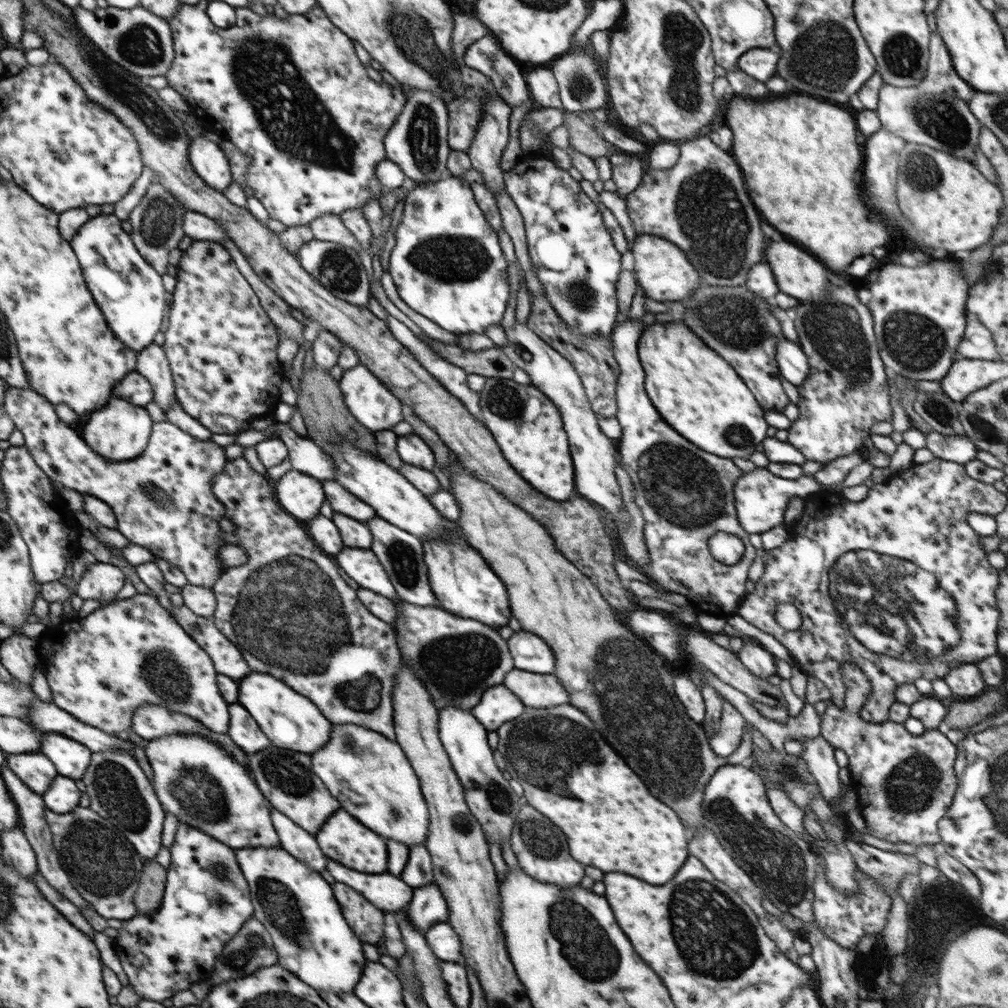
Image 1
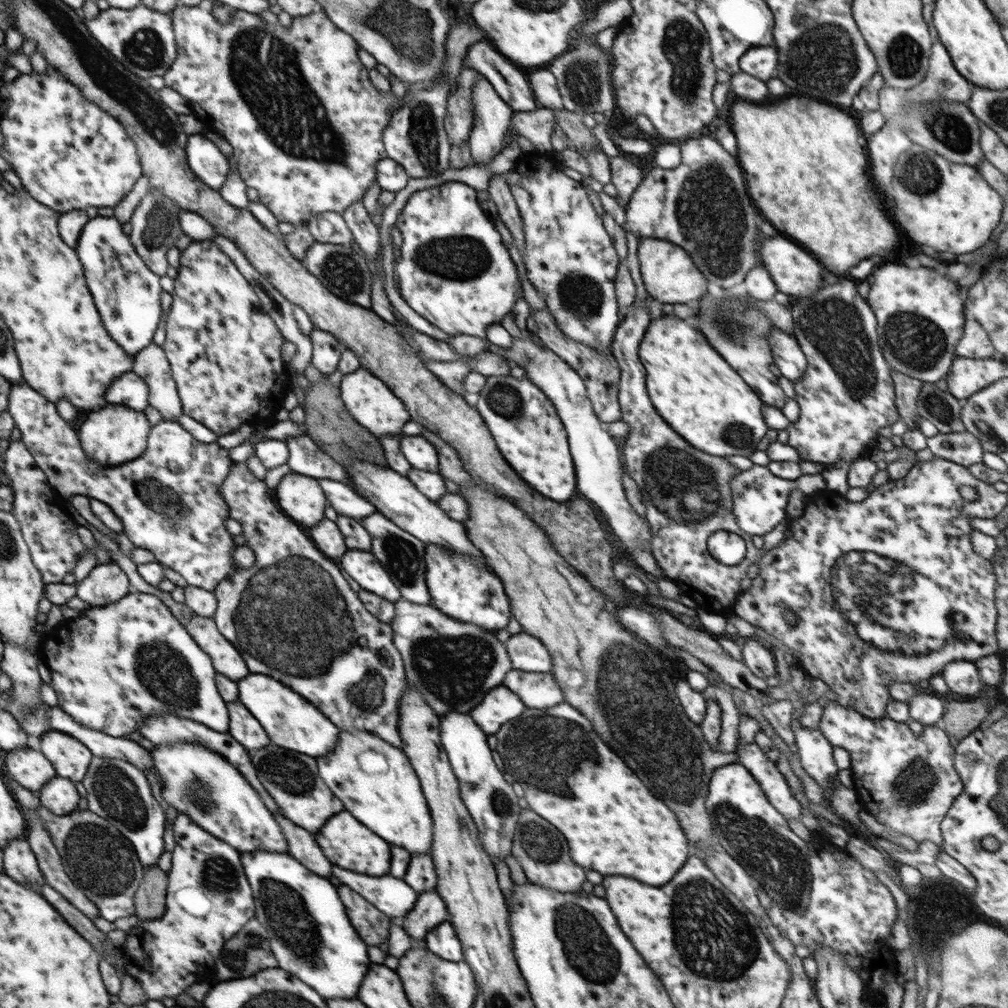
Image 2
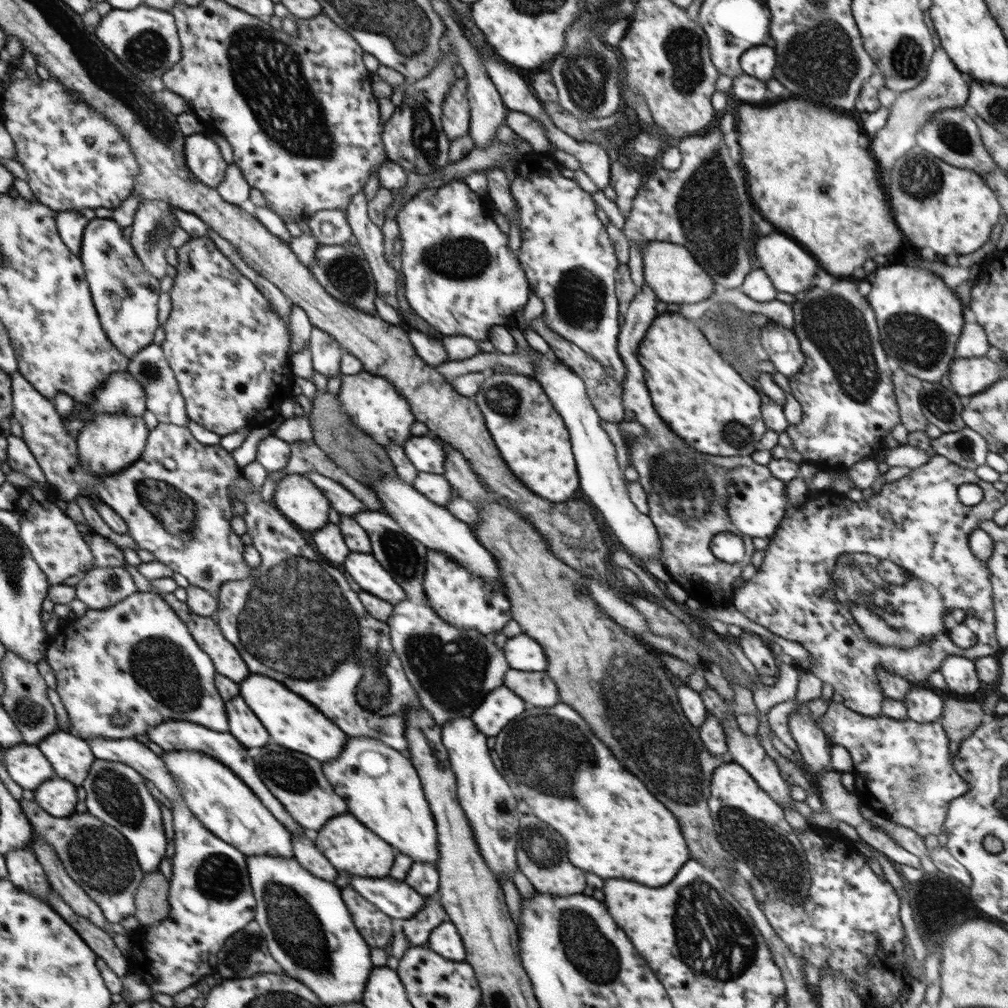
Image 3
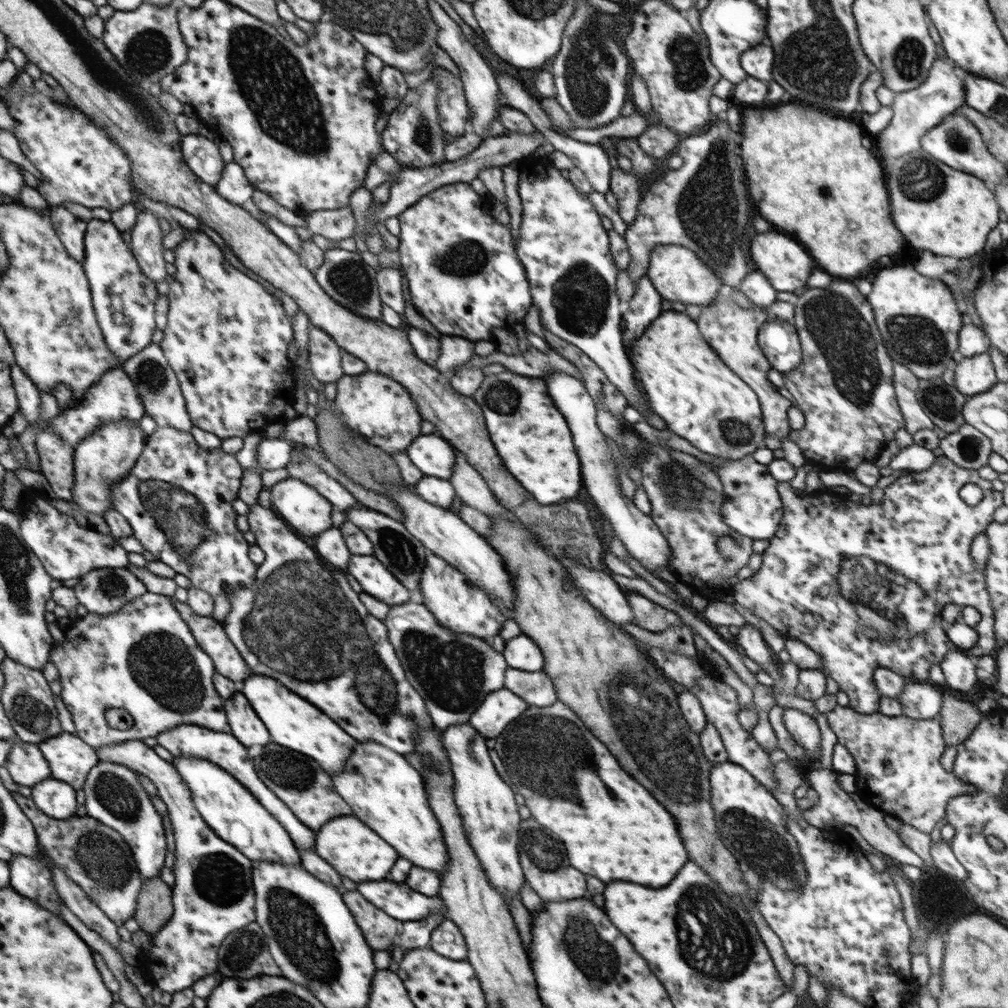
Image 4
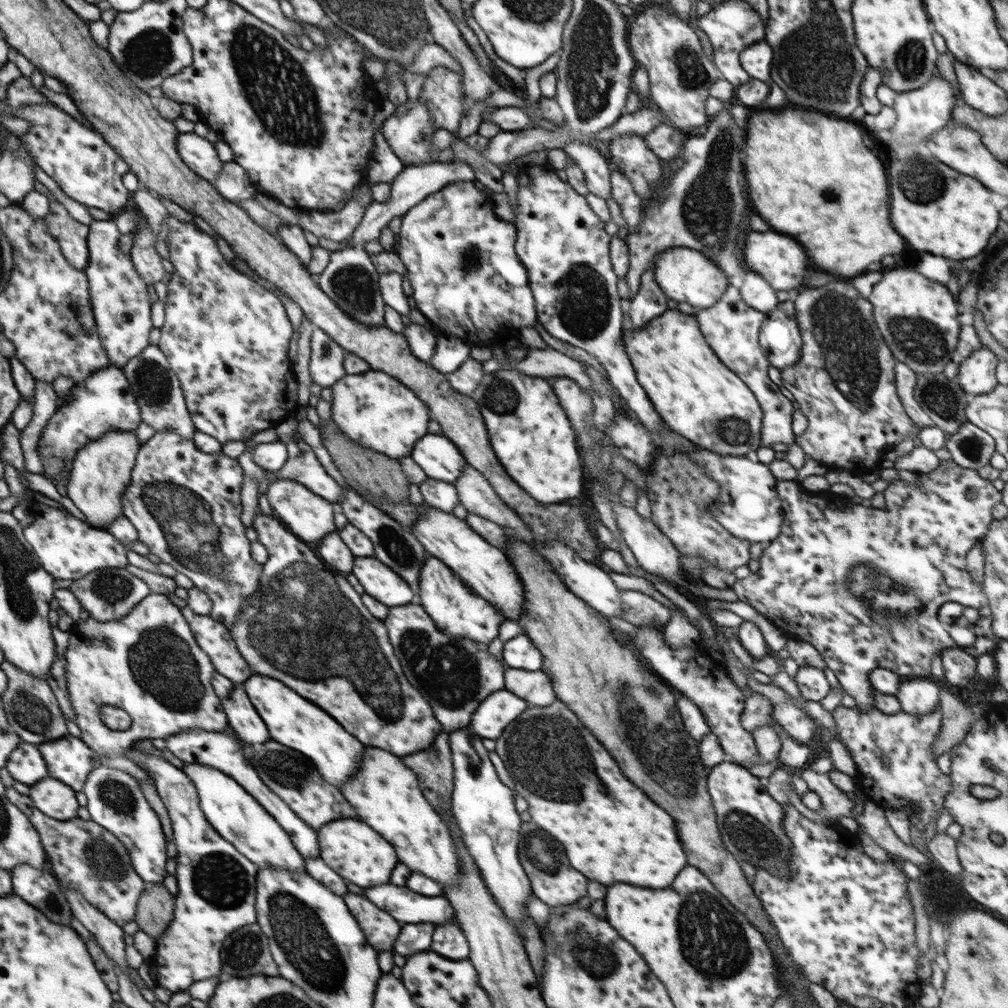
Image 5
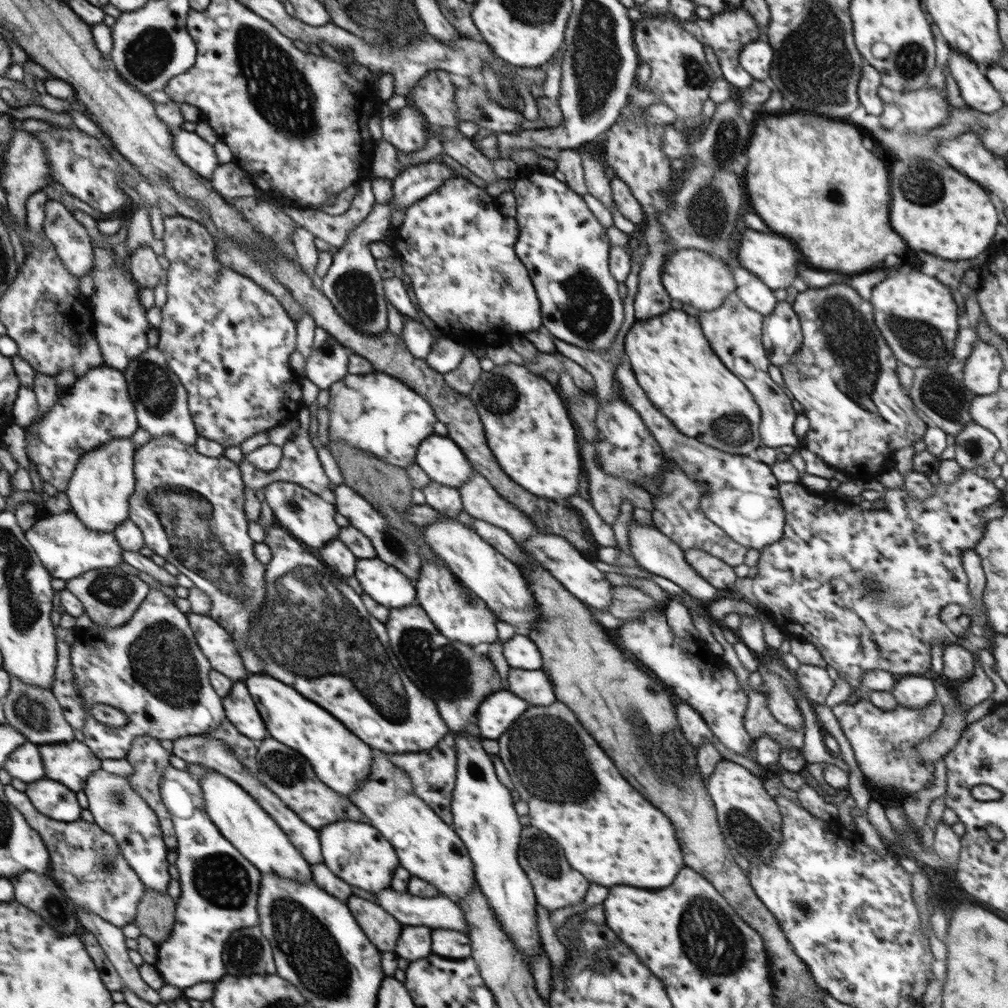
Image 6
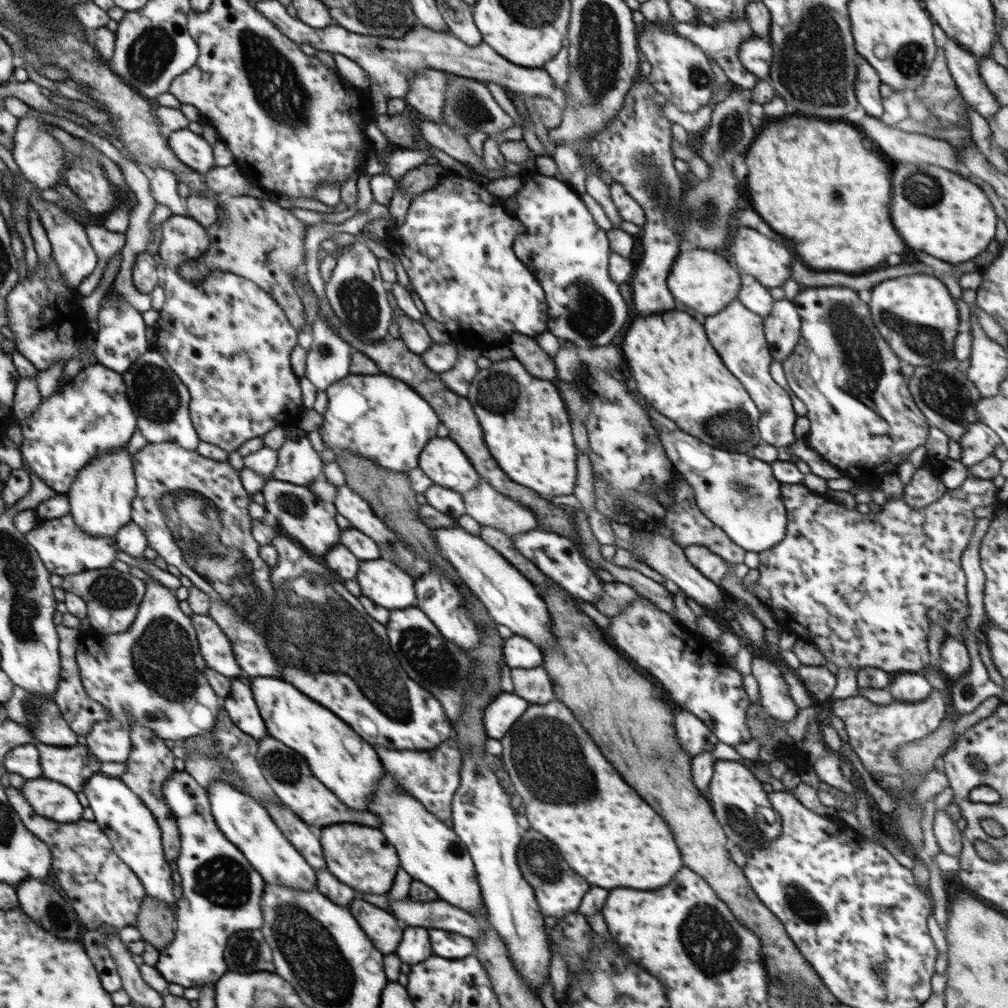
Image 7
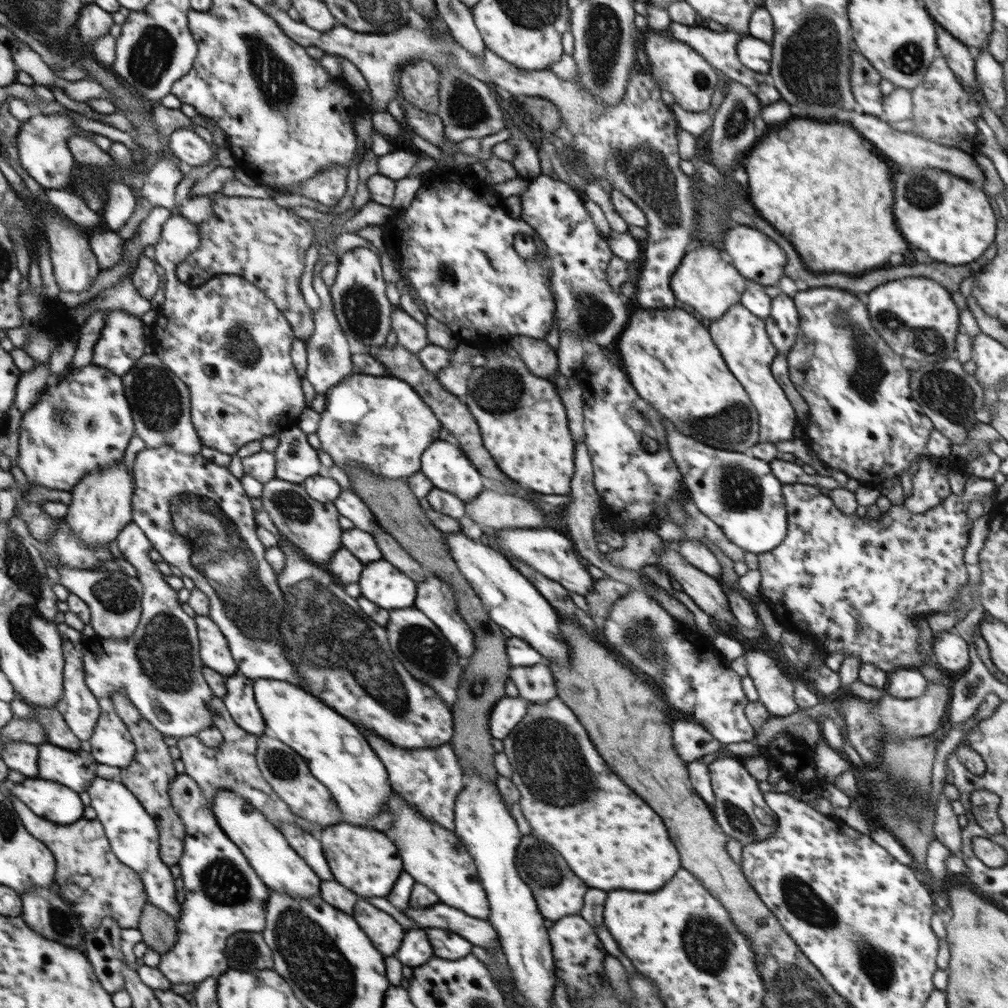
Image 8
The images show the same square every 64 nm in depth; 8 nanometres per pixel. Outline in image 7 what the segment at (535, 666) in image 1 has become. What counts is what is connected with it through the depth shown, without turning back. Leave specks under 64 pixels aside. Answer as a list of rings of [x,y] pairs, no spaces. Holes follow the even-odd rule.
[[[512,635],[504,640],[503,657],[511,668],[536,668],[543,664],[542,650],[527,638]]]

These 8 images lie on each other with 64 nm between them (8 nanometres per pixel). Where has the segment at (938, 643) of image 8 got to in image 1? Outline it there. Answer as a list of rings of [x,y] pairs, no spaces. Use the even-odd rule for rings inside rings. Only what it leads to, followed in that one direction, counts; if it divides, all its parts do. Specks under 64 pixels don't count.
[[[966,663],[964,666],[956,666],[946,674],[946,685],[953,694],[961,697],[977,697],[984,693],[986,684],[977,666]]]

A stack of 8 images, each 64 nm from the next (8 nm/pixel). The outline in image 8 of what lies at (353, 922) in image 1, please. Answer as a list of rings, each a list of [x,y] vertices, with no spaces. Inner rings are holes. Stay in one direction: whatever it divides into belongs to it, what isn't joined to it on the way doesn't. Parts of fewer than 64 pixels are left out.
[[[360,900],[354,906],[352,916],[354,920],[358,920],[358,926],[369,936],[374,948],[385,957],[394,955],[400,948],[405,935],[404,928],[390,914]]]

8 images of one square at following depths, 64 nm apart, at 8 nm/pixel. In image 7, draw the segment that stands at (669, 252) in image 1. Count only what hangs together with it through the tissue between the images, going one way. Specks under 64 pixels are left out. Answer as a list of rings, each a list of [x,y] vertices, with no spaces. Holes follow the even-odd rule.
[[[686,249],[676,257],[670,275],[666,279],[666,285],[672,296],[682,304],[686,304],[693,311],[700,312],[704,316],[714,316],[737,298],[742,288],[742,278],[743,276],[729,258],[720,256],[714,251]]]

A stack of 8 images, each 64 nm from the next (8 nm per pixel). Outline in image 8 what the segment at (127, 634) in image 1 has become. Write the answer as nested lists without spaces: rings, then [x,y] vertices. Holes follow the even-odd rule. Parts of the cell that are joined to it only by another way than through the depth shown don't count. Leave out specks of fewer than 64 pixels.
[[[130,523],[117,536],[118,548],[123,558],[136,568],[137,579],[142,581],[144,594],[141,598],[142,614],[137,630],[130,638],[116,640],[95,636],[88,640],[84,650],[86,686],[99,703],[102,714],[89,738],[91,754],[98,764],[128,767],[137,755],[128,726],[116,712],[115,697],[126,694],[149,724],[163,736],[180,739],[202,736],[206,728],[212,728],[213,700],[210,686],[204,677],[204,663],[199,652],[200,633],[194,622],[178,602],[179,594],[164,582],[164,575],[150,559],[148,552],[153,544],[136,524]]]

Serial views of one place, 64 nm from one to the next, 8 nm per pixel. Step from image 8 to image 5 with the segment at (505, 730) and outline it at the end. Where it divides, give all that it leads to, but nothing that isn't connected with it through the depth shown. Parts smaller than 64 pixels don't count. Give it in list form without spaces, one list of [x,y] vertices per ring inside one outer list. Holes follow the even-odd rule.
[[[508,690],[494,692],[478,706],[472,715],[470,727],[478,736],[496,740],[528,706],[522,698]]]

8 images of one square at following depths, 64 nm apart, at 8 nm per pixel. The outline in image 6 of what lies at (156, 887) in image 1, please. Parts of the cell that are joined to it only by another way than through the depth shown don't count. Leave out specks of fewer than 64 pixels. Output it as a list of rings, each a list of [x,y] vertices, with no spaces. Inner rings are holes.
[[[154,890],[145,891],[138,905],[135,924],[142,935],[160,945],[173,933],[176,922],[176,899]]]

